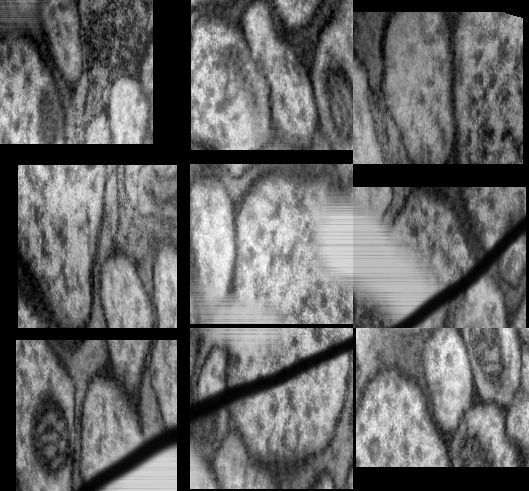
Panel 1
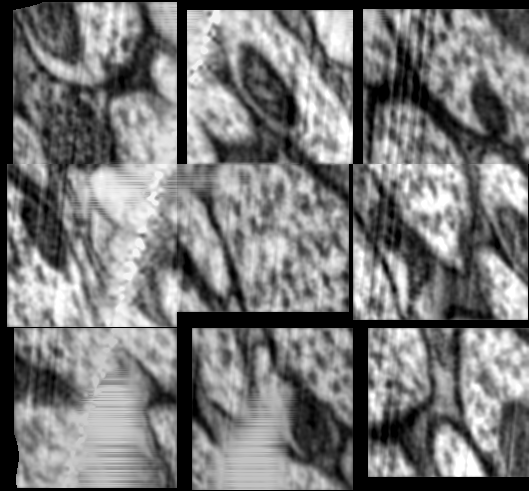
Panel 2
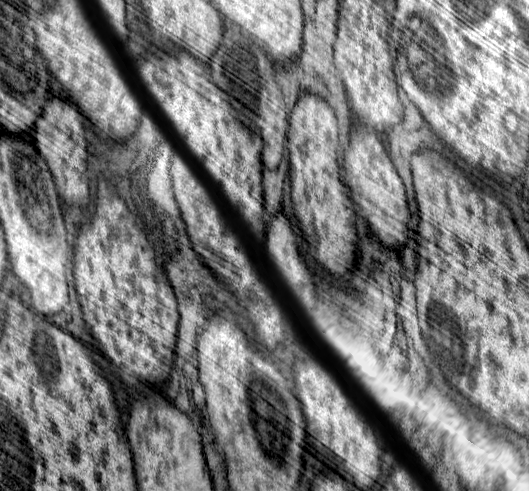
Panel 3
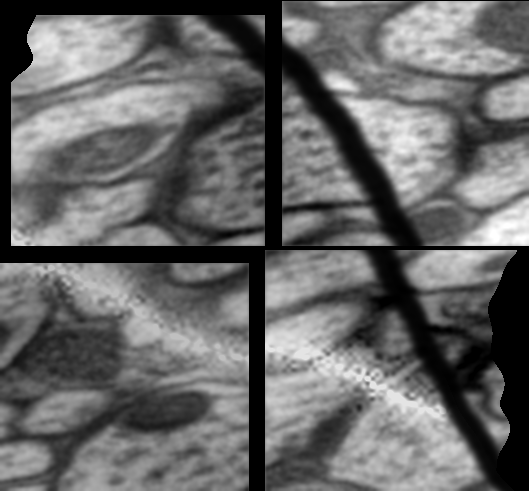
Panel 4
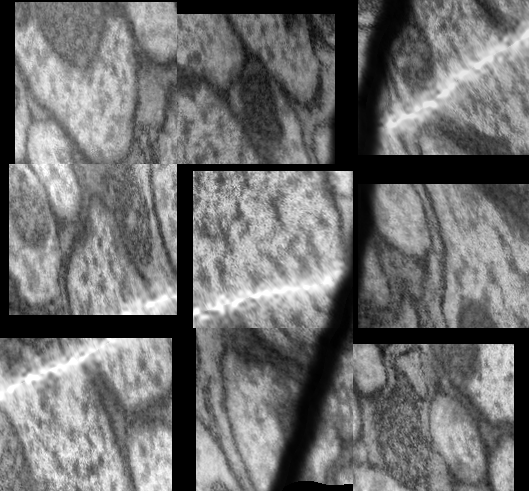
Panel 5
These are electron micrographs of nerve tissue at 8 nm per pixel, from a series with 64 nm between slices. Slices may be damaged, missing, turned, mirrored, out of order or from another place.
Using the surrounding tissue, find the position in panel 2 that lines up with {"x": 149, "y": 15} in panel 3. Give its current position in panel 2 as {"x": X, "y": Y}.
{"x": 408, "y": 455}

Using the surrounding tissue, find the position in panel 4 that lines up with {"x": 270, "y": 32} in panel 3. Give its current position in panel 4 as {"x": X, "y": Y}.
{"x": 439, "y": 260}

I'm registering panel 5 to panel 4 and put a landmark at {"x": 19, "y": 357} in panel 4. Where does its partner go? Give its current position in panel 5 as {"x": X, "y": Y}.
{"x": 406, "y": 484}

